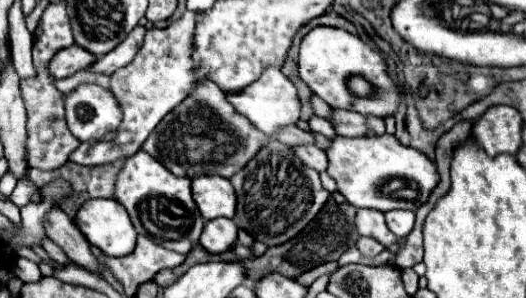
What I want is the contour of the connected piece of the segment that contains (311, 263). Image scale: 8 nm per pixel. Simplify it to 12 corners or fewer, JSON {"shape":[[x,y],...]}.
{"shape":[[328,199],[294,239],[242,259],[250,279],[298,277],[360,239],[356,207]]}

